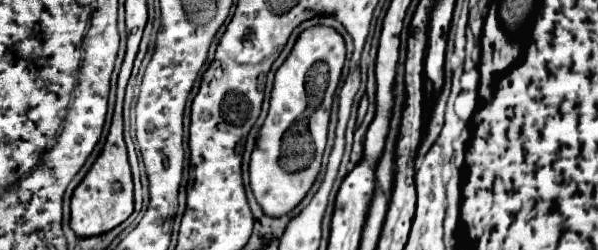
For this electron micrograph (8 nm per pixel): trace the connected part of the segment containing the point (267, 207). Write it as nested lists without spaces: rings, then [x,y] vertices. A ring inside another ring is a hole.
[[[311,27],[311,29],[305,29],[299,35],[291,55],[287,57],[287,61],[275,73],[269,115],[267,115],[267,119],[265,119],[261,131],[259,131],[257,145],[255,145],[255,151],[251,155],[251,169],[249,169],[251,171],[251,191],[257,199],[257,203],[261,205],[261,209],[267,211],[269,217],[283,217],[283,215],[291,213],[303,201],[303,197],[307,195],[307,191],[311,189],[311,185],[315,183],[315,179],[319,175],[321,157],[323,157],[323,151],[325,151],[325,145],[327,145],[331,101],[333,101],[335,89],[339,85],[339,79],[341,79],[343,61],[345,61],[345,41],[343,41],[343,37],[331,27]],[[317,61],[325,61],[329,65],[329,87],[327,87],[323,105],[309,119],[309,129],[311,129],[311,135],[313,135],[313,141],[315,141],[315,161],[311,161],[311,165],[303,171],[289,173],[289,171],[283,171],[279,166],[281,137],[287,131],[287,125],[291,125],[291,121],[295,121],[295,117],[299,117],[299,113],[303,113],[305,107],[307,107],[305,73]]]

